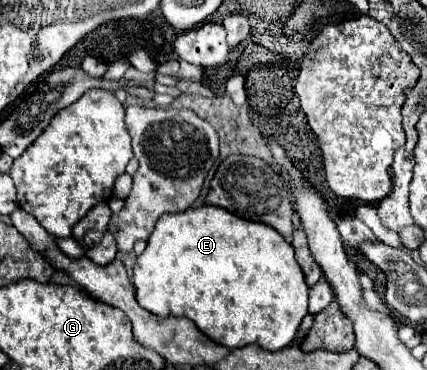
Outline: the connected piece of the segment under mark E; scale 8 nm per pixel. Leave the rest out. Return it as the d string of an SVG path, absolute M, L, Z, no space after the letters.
M202 206L202 208L188 208L186 212L180 214L164 214L158 220L158 226L154 230L156 234L150 236L146 250L138 256L136 266L134 266L134 288L136 288L136 300L142 308L146 308L148 312L154 312L156 316L166 318L168 312L172 316L178 318L190 318L210 340L228 346L228 348L242 348L246 344L258 344L264 350L282 350L286 346L292 344L292 340L296 338L296 332L302 324L302 318L308 314L308 284L304 280L304 274L294 258L294 248L292 244L288 244L284 240L284 236L280 232L276 232L272 226L268 224L258 224L258 222L250 222L250 220L242 220L234 214L230 214L224 208L218 206Z

